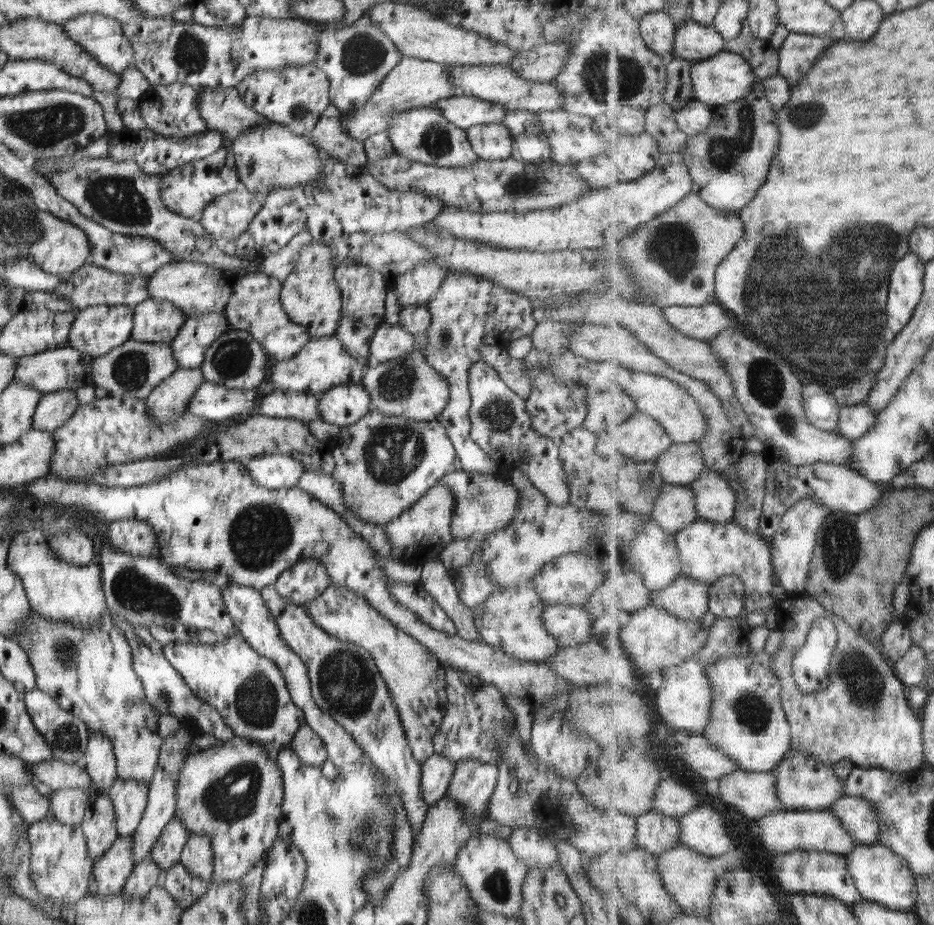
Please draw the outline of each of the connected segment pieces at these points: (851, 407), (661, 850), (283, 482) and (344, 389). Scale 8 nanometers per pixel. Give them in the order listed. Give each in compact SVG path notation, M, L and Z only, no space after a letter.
M844 403L842 407L841 429L838 432L852 440L864 438L881 419L881 412L870 403Z
M656 811L638 816L641 848L662 855L683 844L683 826L679 817Z
M280 453L255 456L246 466L254 482L271 491L297 486L306 471L298 459Z
M361 384L330 388L319 397L320 418L346 428L372 410L370 393Z

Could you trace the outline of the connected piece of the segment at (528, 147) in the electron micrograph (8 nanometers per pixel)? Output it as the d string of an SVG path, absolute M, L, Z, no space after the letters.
M524 109L509 110L501 123L510 129L510 134L513 136L512 158L534 164L550 158L551 146L548 137L542 130L538 115Z

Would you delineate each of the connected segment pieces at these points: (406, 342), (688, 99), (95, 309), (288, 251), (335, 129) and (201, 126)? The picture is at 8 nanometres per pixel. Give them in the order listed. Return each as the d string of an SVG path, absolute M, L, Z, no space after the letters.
M386 322L380 324L370 339L370 356L372 364L387 360L406 358L413 352L413 335L406 332L398 324L390 325Z
M678 56L669 60L670 84L665 97L677 110L699 100L693 77L696 63L697 61Z
M126 304L116 306L97 305L78 311L69 332L69 346L96 358L114 350L131 338L134 307Z
M308 230L302 231L283 250L264 259L262 274L276 278L276 280L280 280L284 284L290 272L296 266L300 248L310 244L310 242L314 242L312 235Z
M331 103L322 113L315 127L307 134L309 142L325 150L325 155L342 161L346 168L367 168L369 160L362 141L347 137L341 129L340 111Z
M175 84L149 87L140 98L139 111L147 124L146 128L152 129L156 134L182 140L208 131L206 121L201 117L201 90L199 87L186 84Z

